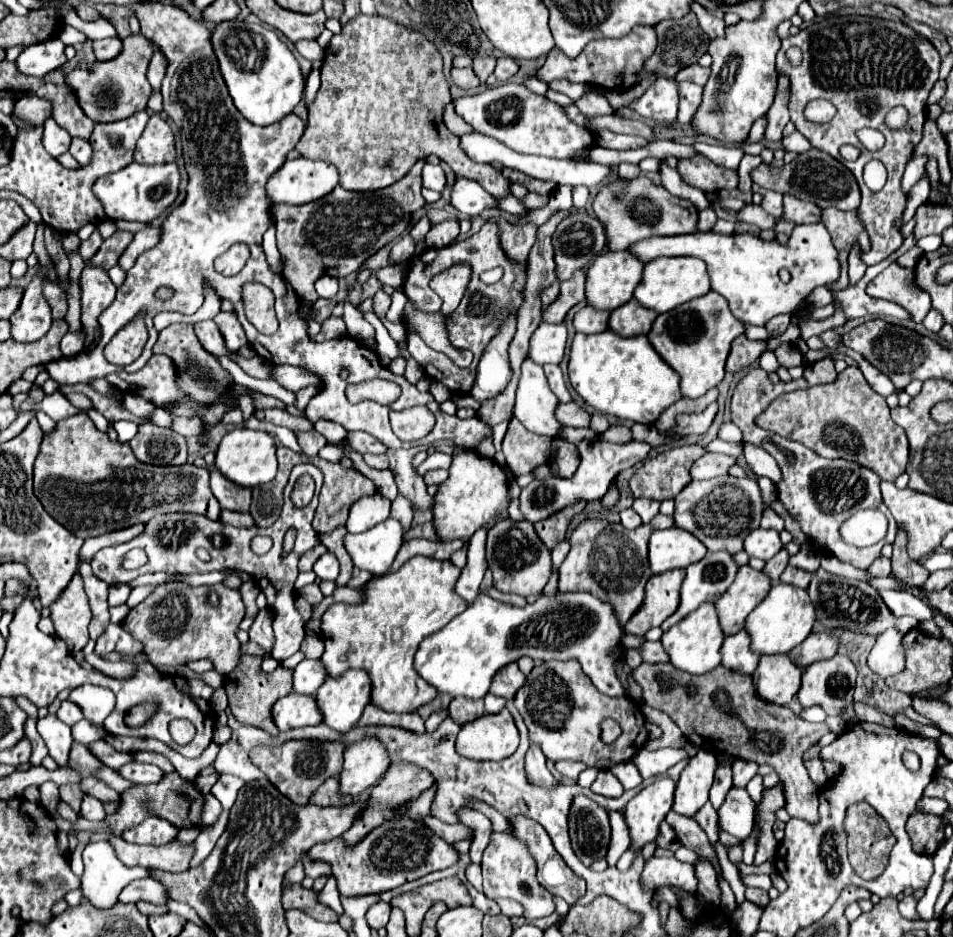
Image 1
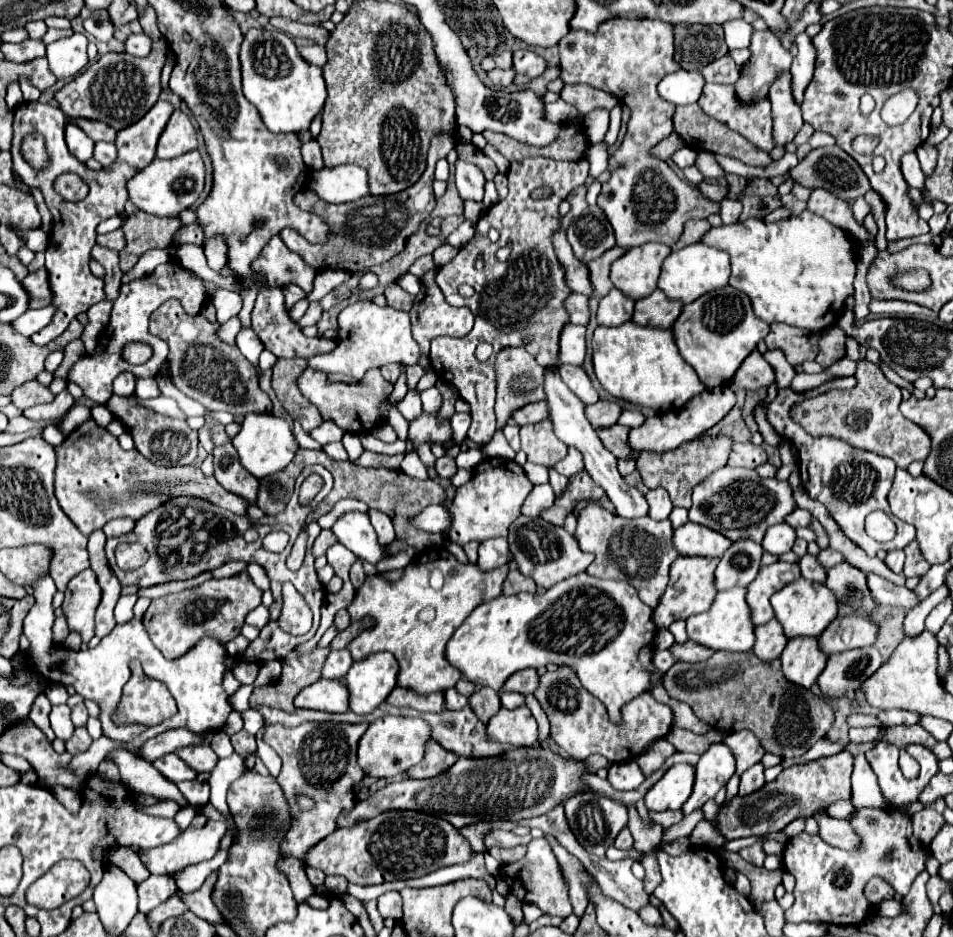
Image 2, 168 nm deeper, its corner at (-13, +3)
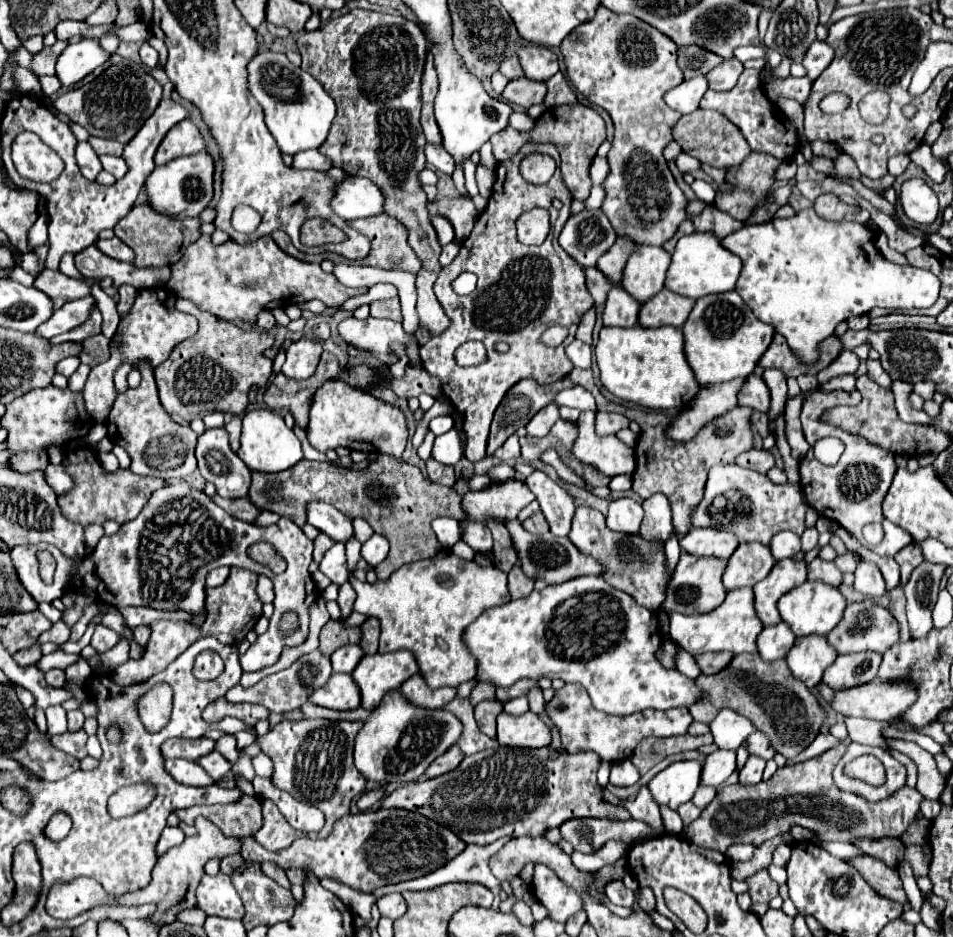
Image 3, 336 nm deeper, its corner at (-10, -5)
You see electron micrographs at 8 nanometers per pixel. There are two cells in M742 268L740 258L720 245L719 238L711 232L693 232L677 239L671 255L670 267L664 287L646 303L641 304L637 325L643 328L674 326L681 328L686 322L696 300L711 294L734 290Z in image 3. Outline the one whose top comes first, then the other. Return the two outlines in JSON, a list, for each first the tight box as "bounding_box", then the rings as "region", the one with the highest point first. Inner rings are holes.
[{"bounding_box":[664,232,742,300],"region":[[[693,232],[677,239],[671,255],[670,267],[665,276],[664,287],[680,296],[699,300],[711,294],[734,290],[742,268],[740,258],[720,245],[719,238],[711,232]]]},{"bounding_box":[637,288,695,328],"region":[[[663,288],[646,303],[641,304],[637,325],[643,328],[674,326],[681,328],[686,322],[695,300]]]}]

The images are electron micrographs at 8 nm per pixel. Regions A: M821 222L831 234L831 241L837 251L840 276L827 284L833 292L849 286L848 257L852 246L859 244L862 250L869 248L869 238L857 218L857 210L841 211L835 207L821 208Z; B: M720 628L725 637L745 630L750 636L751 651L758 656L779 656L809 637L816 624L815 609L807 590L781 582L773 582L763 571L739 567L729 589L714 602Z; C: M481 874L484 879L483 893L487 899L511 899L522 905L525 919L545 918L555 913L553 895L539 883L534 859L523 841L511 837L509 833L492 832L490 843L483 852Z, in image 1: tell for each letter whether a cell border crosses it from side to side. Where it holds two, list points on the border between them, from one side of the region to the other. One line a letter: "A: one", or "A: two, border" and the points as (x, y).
A: one
B: two, border (773, 582), (760, 602), (745, 617), (743, 629)
C: one

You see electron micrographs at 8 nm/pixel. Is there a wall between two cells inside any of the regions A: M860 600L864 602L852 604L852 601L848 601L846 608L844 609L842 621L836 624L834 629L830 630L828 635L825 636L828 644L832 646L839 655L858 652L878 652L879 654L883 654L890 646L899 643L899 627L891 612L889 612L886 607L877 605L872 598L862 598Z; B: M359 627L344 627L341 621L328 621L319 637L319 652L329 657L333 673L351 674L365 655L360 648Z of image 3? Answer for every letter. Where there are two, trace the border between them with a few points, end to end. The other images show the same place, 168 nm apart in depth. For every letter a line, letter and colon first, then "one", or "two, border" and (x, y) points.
A: one
B: two, border (358, 643), (344, 645), (336, 649), (329, 657)

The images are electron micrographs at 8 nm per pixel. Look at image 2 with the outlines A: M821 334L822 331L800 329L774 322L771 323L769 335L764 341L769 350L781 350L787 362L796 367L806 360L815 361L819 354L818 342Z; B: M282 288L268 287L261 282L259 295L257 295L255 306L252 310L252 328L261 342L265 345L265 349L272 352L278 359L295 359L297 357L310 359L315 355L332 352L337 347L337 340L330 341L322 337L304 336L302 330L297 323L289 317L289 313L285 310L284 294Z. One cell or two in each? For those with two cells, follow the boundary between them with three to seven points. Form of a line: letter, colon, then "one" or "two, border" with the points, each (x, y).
A: one
B: one

